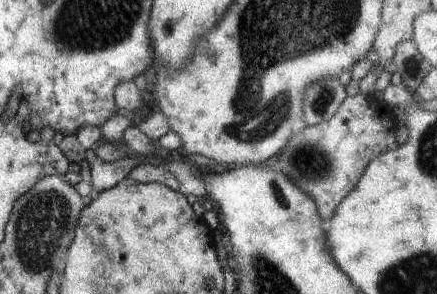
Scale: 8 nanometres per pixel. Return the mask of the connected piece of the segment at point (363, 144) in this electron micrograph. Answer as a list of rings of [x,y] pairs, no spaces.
[[[346,96],[337,113],[327,121],[312,126],[300,126],[289,138],[285,147],[277,153],[282,173],[294,184],[305,191],[315,202],[319,215],[324,222],[333,217],[335,208],[349,195],[363,175],[367,164],[383,152],[397,149],[395,132],[401,121],[394,116],[392,106],[373,96]]]

